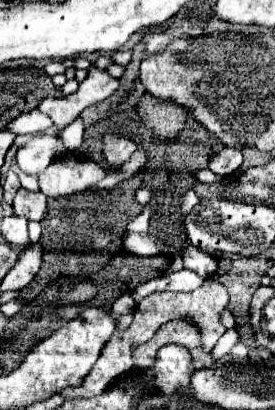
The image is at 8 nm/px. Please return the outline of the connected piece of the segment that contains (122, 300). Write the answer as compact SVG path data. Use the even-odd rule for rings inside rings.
M124 293L124 295L120 295L120 297L112 303L112 313L114 313L114 315L126 315L126 313L132 313L134 307L136 307L134 299L132 299L128 293Z

